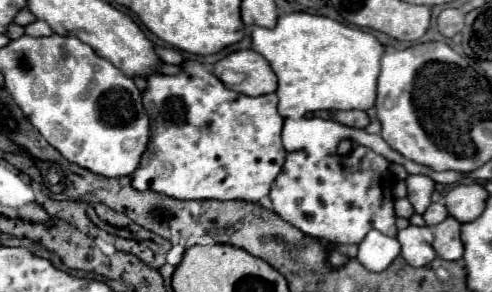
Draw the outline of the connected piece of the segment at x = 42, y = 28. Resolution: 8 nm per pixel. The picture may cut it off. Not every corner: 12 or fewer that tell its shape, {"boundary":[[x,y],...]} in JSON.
{"boundary":[[46,22],[26,26],[28,36],[50,36],[52,28]]}

